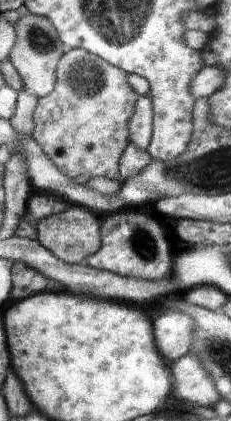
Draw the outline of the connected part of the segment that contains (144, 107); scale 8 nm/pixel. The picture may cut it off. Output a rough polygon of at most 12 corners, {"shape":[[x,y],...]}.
{"shape":[[138,97],[129,123],[130,142],[149,146],[153,132],[152,100]]}

